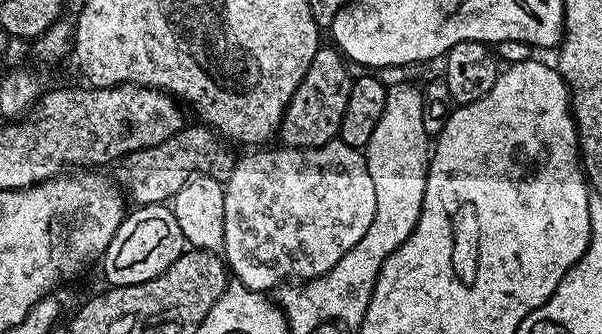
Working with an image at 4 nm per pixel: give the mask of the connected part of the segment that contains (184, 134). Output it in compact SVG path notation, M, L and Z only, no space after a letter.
M203 125L185 126L174 137L162 141L153 147L144 147L123 160L123 190L133 204L146 203L167 204L182 186L183 175L211 175L221 181L227 180L228 174L236 166L237 156L232 156L233 148L211 127Z

